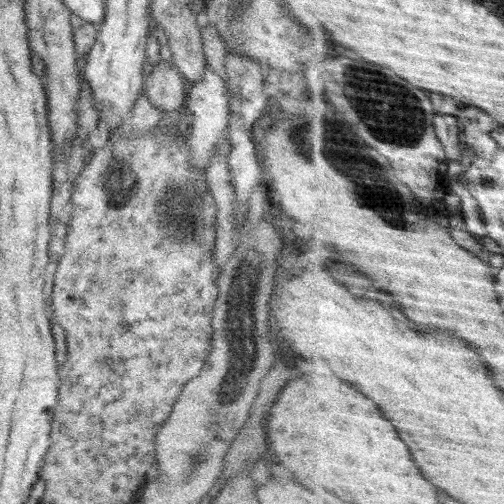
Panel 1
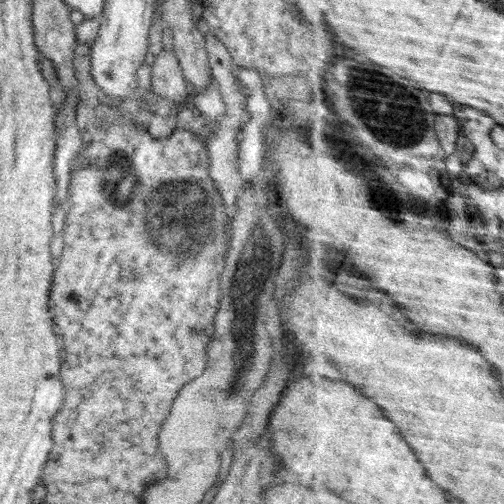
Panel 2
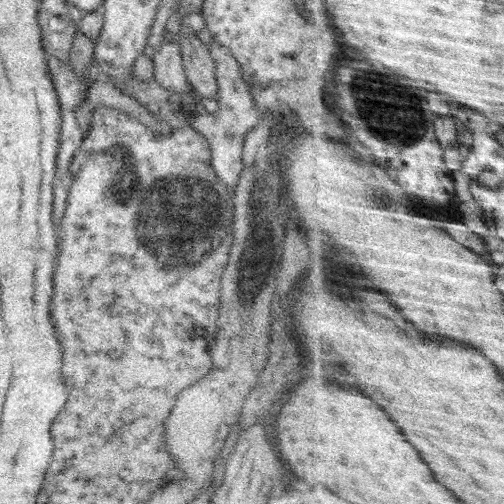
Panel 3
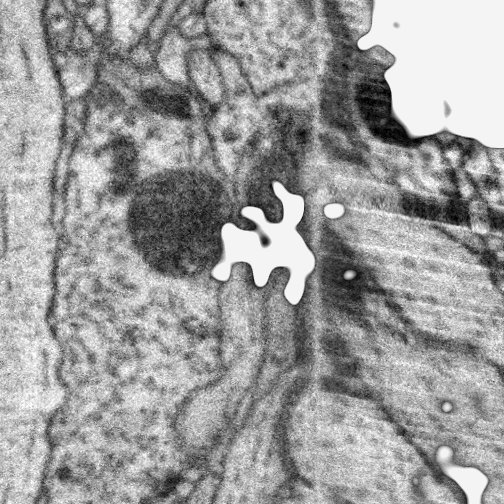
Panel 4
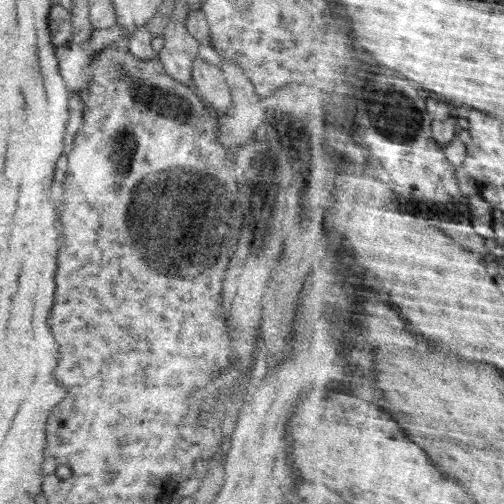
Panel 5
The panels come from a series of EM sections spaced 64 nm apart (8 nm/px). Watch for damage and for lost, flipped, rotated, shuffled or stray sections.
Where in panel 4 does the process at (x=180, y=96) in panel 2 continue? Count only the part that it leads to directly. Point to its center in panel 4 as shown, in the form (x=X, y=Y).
(x=172, y=59)

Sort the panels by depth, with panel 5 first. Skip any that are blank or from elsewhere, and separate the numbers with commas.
5, 4, 3, 2, 1

